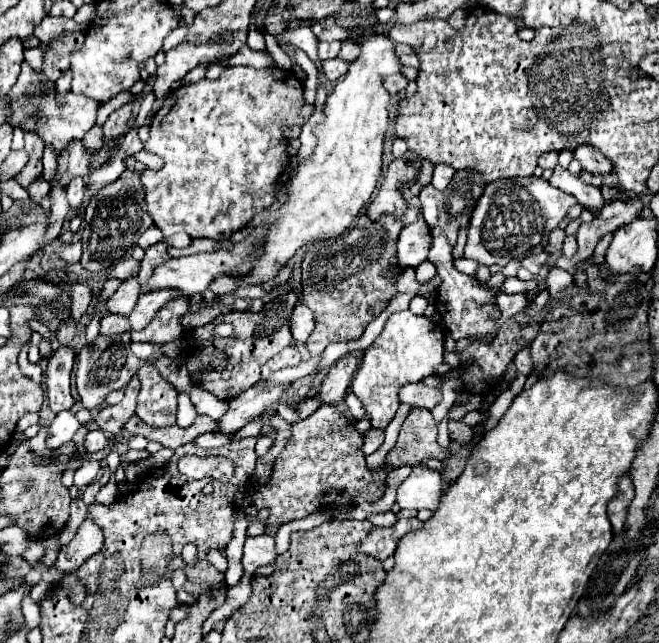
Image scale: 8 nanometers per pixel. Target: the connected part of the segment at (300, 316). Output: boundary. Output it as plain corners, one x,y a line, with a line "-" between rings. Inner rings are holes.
297,305
293,309
293,315
291,315
291,333
293,333
293,341
295,343
305,343
307,337
311,335
313,331
313,325
315,325
315,319
313,319
313,313
309,309
305,309
305,305

